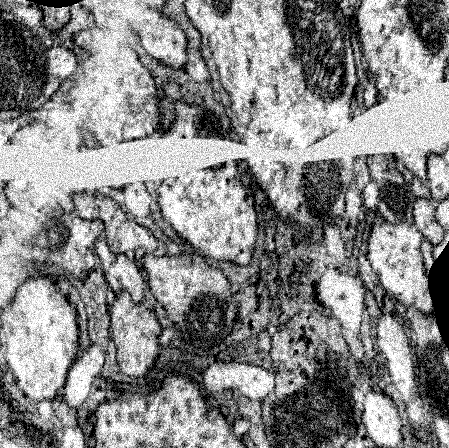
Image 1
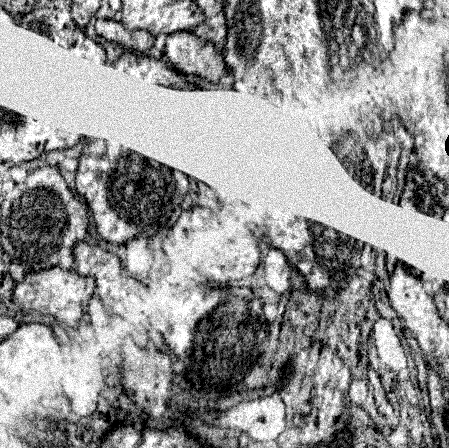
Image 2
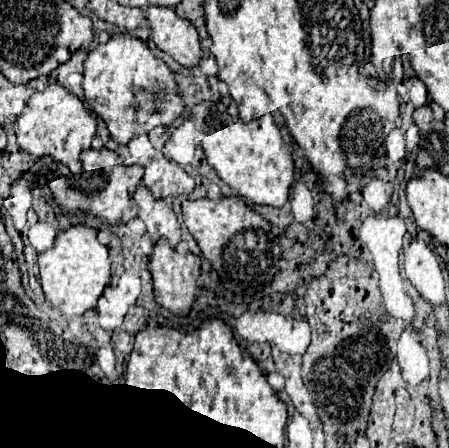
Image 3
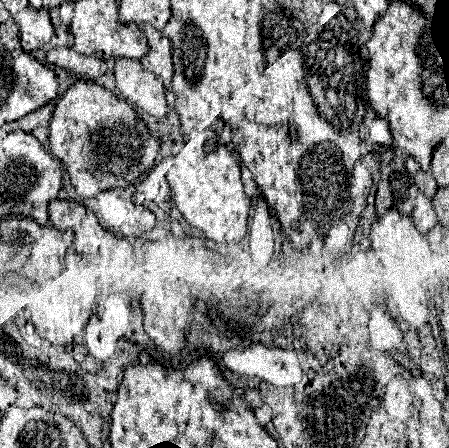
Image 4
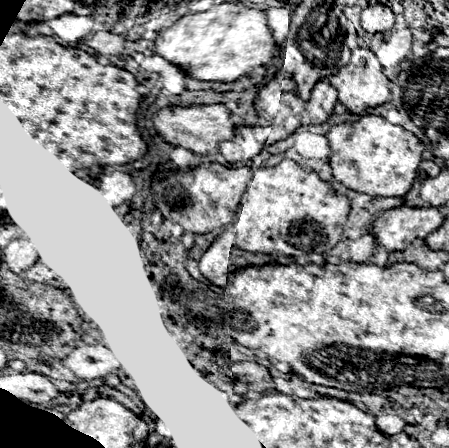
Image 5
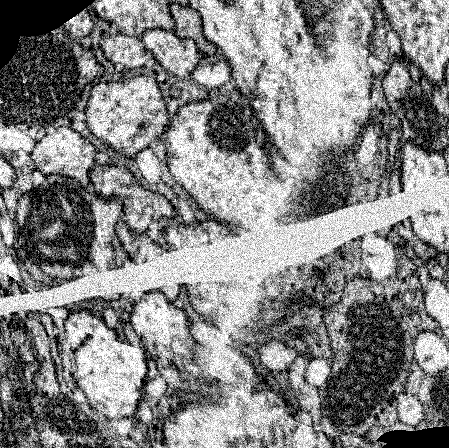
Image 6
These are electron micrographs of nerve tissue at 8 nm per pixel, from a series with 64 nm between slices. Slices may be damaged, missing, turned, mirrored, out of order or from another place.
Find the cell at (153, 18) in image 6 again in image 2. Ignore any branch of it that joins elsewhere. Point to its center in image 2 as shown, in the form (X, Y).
(145, 4)

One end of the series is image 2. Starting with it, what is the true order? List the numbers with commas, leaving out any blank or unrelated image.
2, 4, 3, 1, 5, 6

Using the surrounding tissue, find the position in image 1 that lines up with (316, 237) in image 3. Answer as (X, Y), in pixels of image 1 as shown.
(279, 296)

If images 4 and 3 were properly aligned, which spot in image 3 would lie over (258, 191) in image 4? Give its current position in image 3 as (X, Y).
(297, 158)

